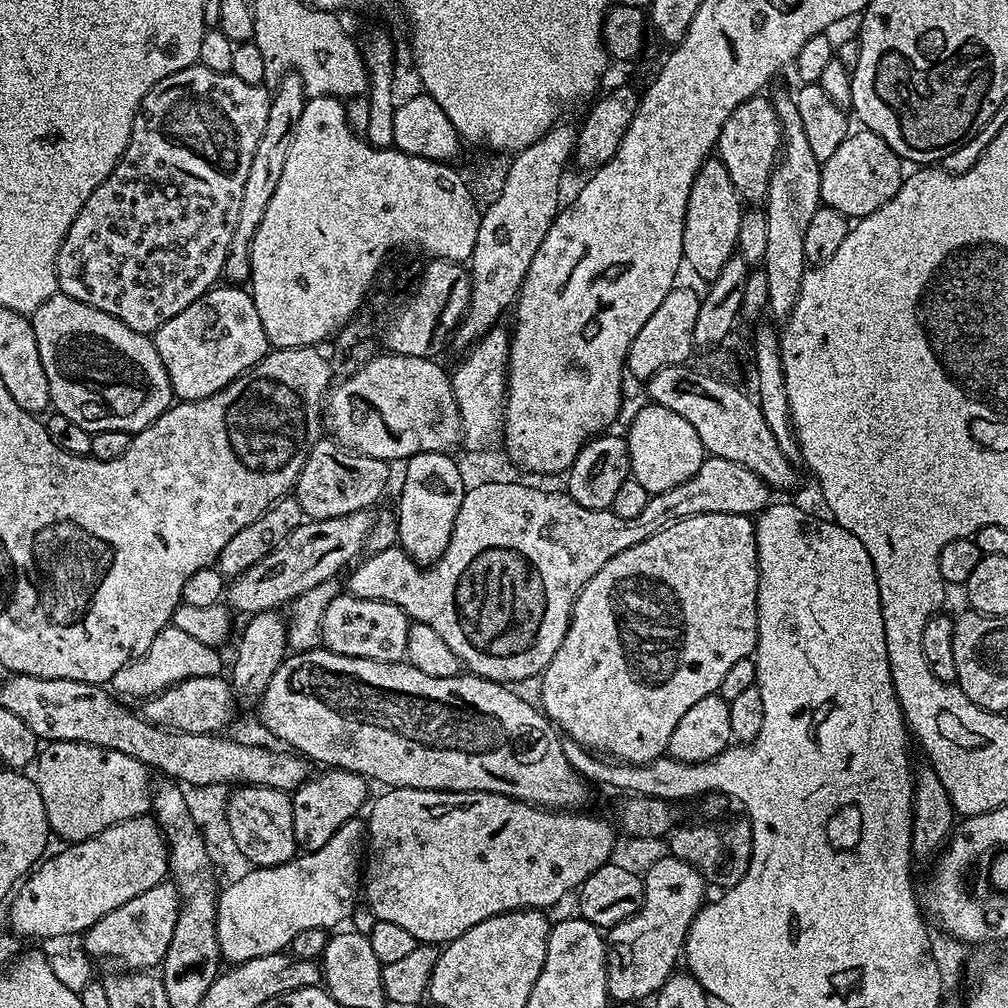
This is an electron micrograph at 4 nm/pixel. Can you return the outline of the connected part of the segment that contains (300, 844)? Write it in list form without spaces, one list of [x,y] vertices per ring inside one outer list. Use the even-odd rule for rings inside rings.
[[[328,768],[320,770],[320,773],[315,776],[316,773],[291,793],[294,810],[294,838],[297,849],[304,852],[313,852],[326,846],[326,842],[334,838],[334,834],[345,822],[357,819],[361,815],[362,809],[370,800],[369,781],[357,772]],[[360,807],[362,807],[361,812]]]

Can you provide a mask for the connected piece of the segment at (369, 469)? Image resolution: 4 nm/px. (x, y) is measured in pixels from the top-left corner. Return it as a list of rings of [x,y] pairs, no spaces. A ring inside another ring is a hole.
[[[322,438],[310,450],[296,480],[294,495],[308,520],[338,518],[371,509],[388,484],[389,461],[345,450],[331,439]]]

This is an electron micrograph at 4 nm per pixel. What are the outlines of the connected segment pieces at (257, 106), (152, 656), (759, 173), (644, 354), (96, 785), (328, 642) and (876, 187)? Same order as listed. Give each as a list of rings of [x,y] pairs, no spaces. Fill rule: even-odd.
[[[199,62],[158,81],[140,104],[130,142],[115,170],[86,198],[58,250],[57,289],[145,334],[154,334],[162,322],[170,322],[190,302],[205,296],[224,273],[230,238],[238,226],[242,186],[258,138],[266,130],[271,101],[264,84],[247,84],[231,72],[210,70]]]
[[[168,625],[155,636],[147,654],[129,661],[126,667],[118,670],[110,681],[111,689],[121,697],[139,697],[140,700],[156,696],[164,692],[178,681],[189,680],[194,677],[214,677],[221,675],[222,658],[220,652],[202,642],[195,641],[190,634],[183,633],[177,627]]]
[[[767,95],[752,96],[746,102],[726,118],[726,126],[722,126],[722,134],[718,138],[715,151],[718,158],[726,166],[726,174],[730,174],[730,182],[734,182],[737,192],[740,193],[741,201],[748,200],[763,201],[768,194],[768,183],[772,177],[772,171],[775,170],[780,149],[782,147],[782,133],[780,130],[780,119],[776,113],[775,105],[771,99],[767,100]]]
[[[683,286],[672,288],[670,294],[662,298],[662,306],[658,306],[658,310],[650,314],[646,326],[638,330],[638,338],[630,342],[626,368],[631,375],[633,372],[640,382],[647,382],[651,376],[658,374],[658,370],[666,366],[684,366],[691,361],[688,359],[692,356],[692,350],[694,351],[694,324],[697,321],[701,299],[699,291],[696,293],[694,289]]]
[[[49,741],[39,751],[35,768],[34,779],[46,807],[49,829],[64,842],[84,841],[120,821],[149,813],[152,793],[149,769],[121,751],[88,743]]]
[[[341,594],[330,602],[322,615],[319,643],[334,654],[350,658],[370,658],[378,662],[403,661],[407,654],[409,627],[408,615],[390,602]]]
[[[867,130],[853,131],[820,165],[820,202],[823,207],[838,210],[849,218],[874,214],[894,194],[902,183],[902,161],[878,134]]]

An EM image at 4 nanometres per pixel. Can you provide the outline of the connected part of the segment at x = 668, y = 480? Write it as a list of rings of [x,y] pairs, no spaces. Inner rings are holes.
[[[645,403],[644,408],[638,411],[638,416],[627,425],[626,430],[632,467],[631,479],[638,481],[641,486],[646,486],[649,494],[682,486],[682,482],[686,482],[686,478],[690,478],[706,458],[694,426],[690,426],[686,418],[674,414],[674,410],[666,410],[666,406]]]

